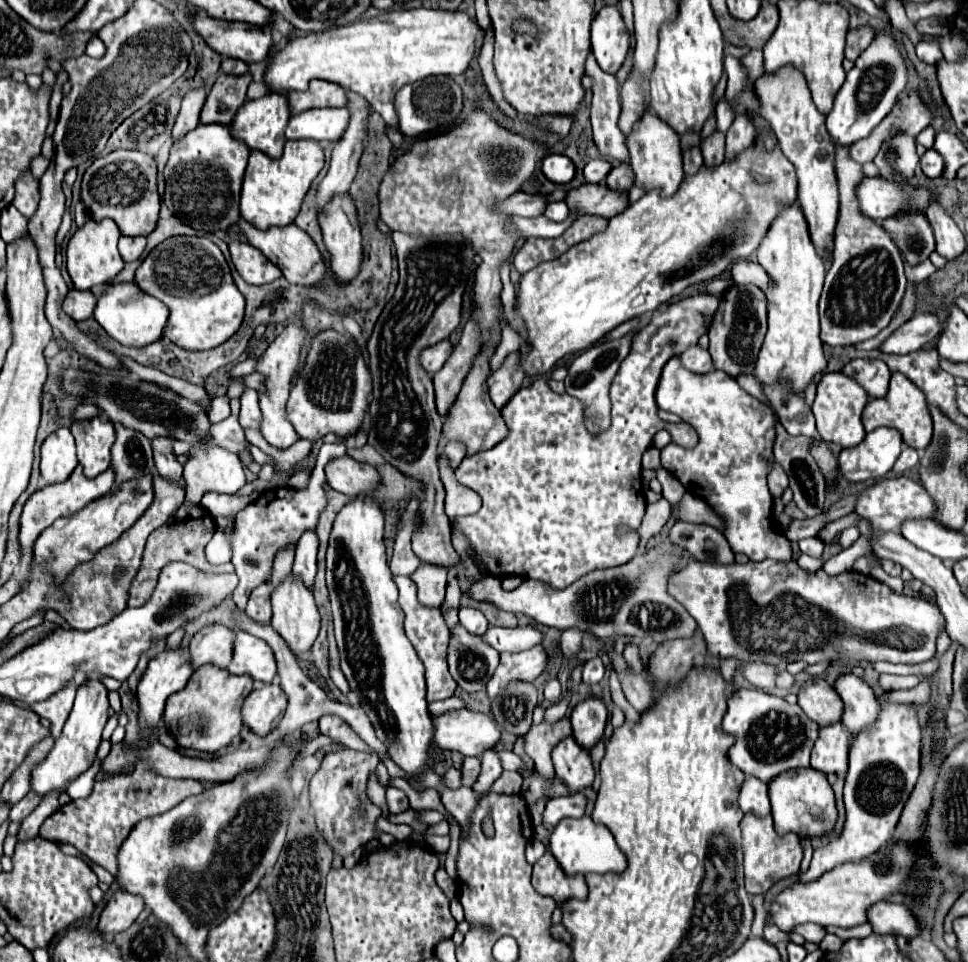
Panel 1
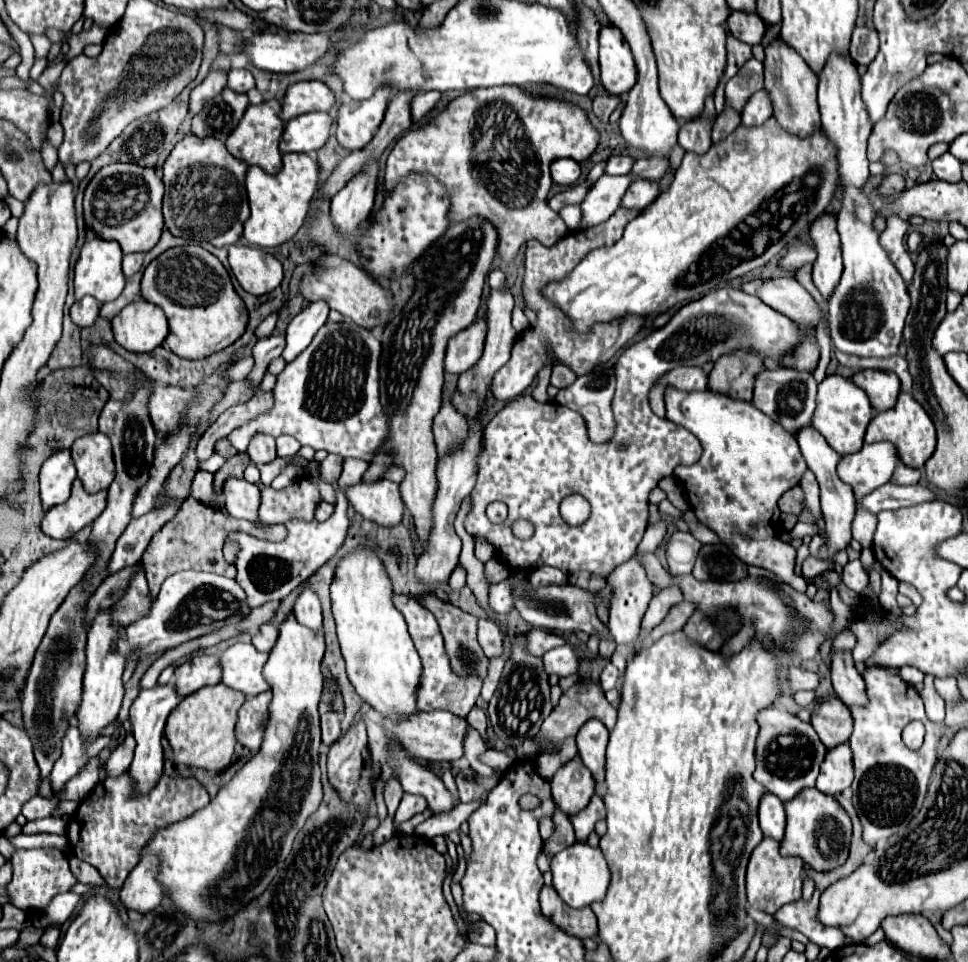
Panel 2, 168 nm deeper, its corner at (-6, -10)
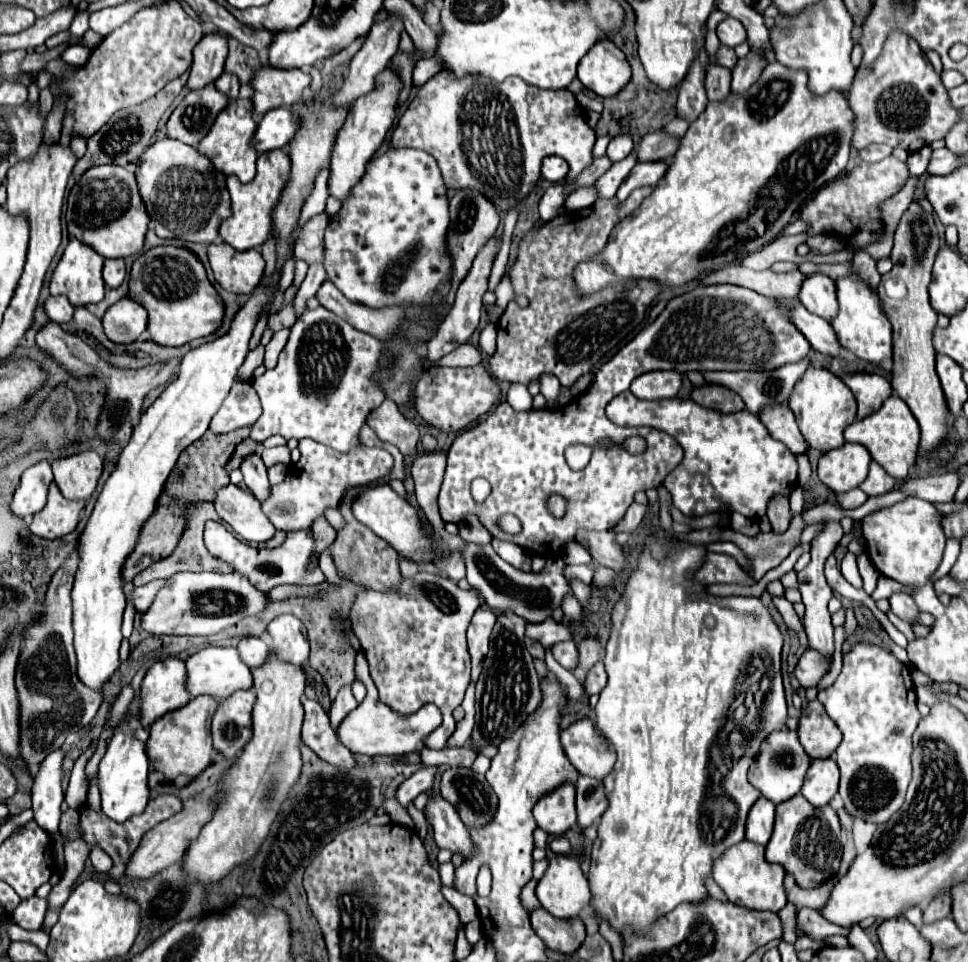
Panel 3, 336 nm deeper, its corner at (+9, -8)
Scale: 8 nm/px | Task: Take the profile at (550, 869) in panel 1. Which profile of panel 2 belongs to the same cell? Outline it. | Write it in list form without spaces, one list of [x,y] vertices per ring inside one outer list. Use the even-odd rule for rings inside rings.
[[[544,885],[540,891],[540,907],[552,923],[556,923],[560,929],[568,931],[570,935],[576,935],[578,939],[584,937],[596,937],[596,915],[590,907],[572,909],[568,907],[556,889],[552,885]]]

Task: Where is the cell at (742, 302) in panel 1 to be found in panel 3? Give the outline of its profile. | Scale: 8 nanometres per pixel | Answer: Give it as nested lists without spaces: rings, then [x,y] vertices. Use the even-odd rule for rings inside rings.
[[[717,385],[695,387],[691,393],[691,399],[705,409],[715,409],[721,413],[735,413],[745,409],[745,403],[741,401],[741,397],[737,397],[737,393]]]

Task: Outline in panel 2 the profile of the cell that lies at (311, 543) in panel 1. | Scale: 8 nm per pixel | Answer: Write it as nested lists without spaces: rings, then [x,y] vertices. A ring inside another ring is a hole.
[[[304,589],[294,605],[294,615],[296,619],[310,627],[310,629],[322,629],[322,607],[320,599],[312,589]]]

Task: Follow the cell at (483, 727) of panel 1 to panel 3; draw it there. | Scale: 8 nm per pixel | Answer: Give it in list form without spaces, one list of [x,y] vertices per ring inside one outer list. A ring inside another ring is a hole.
[[[362,651],[355,657],[356,677],[365,685],[367,694],[365,701],[349,713],[341,725],[337,727],[337,739],[353,753],[353,755],[403,755],[403,753],[413,753],[421,751],[425,737],[441,725],[441,711],[437,705],[423,705],[417,713],[409,717],[401,717],[393,713],[389,707],[385,707],[379,697],[377,697],[377,687],[375,686],[369,672],[368,662]]]

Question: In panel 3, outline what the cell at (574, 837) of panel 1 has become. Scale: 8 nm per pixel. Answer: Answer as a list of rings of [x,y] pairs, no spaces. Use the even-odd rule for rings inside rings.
[[[557,855],[537,883],[537,899],[557,919],[583,917],[591,905],[589,881],[575,857]]]

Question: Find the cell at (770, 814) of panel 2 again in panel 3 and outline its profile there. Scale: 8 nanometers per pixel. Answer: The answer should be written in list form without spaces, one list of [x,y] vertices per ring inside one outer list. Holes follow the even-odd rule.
[[[759,797],[749,811],[745,839],[759,845],[767,845],[773,831],[773,817],[775,817],[775,805],[769,799]]]

